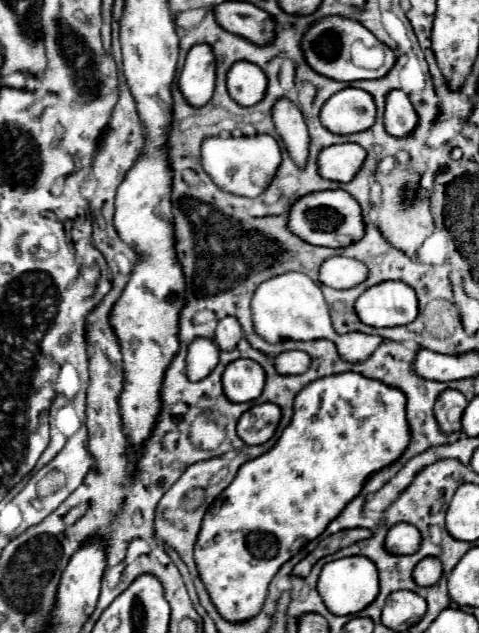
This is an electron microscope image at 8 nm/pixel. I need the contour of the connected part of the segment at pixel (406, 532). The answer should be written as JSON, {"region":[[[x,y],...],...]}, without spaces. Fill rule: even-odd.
{"region":[[[400,523],[388,529],[384,537],[384,549],[392,555],[412,555],[420,547],[420,531],[410,523]]]}

